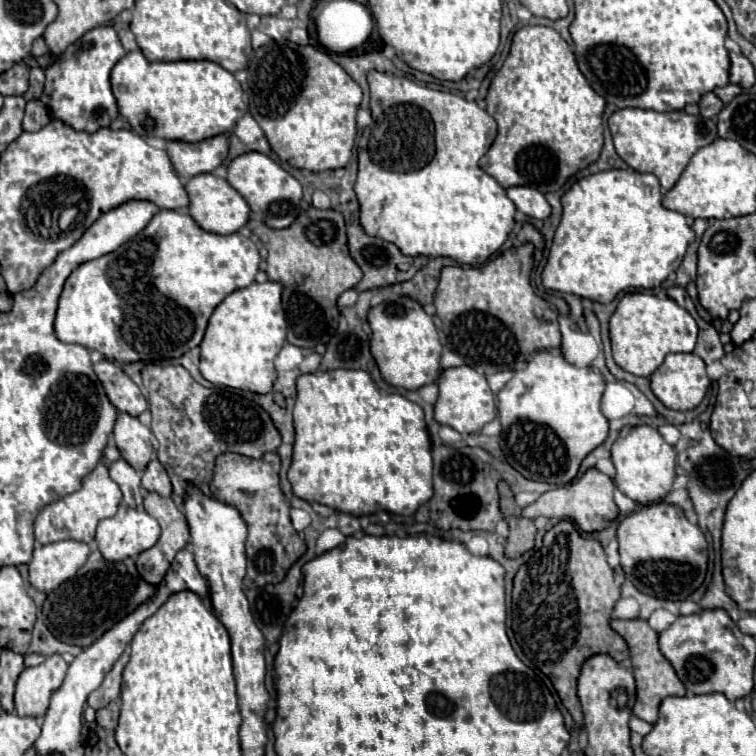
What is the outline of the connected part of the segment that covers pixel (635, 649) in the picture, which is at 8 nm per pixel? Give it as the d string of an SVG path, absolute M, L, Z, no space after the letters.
M615 618L611 620L611 628L625 638L631 650L631 664L633 664L633 674L637 680L637 702L635 702L633 714L649 724L655 724L661 700L667 696L685 696L687 690L677 678L677 674L673 672L673 666L669 664L669 660L665 660L665 656L661 654L659 634L653 628L649 628L645 620L617 620Z

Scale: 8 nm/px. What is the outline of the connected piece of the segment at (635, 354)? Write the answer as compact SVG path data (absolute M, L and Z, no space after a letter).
M643 292L625 294L613 312L609 326L615 362L635 376L651 376L671 352L693 352L699 332L693 316L675 300Z

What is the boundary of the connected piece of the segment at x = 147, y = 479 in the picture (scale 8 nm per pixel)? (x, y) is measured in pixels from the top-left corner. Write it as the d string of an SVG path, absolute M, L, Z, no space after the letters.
M153 458L149 462L149 466L145 468L143 478L141 478L141 484L143 484L145 490L155 492L159 496L171 496L171 492L173 492L171 482L169 482L169 476L167 476L165 468L159 464L157 458Z

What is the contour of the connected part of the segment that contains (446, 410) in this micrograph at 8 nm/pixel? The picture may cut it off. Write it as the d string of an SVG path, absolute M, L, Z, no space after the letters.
M471 366L445 368L439 376L439 398L435 402L435 420L439 424L447 424L447 426L455 428L461 434L481 432L481 428L496 417L497 392L507 384L507 380L509 380L509 376L503 372L485 376L481 372L475 372Z

